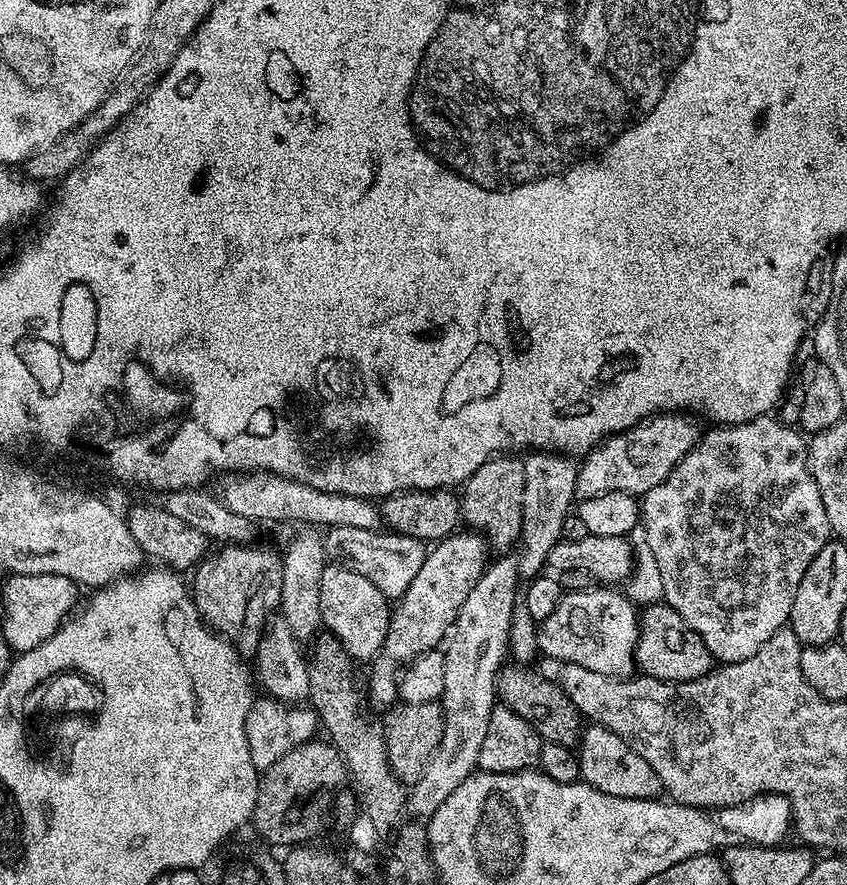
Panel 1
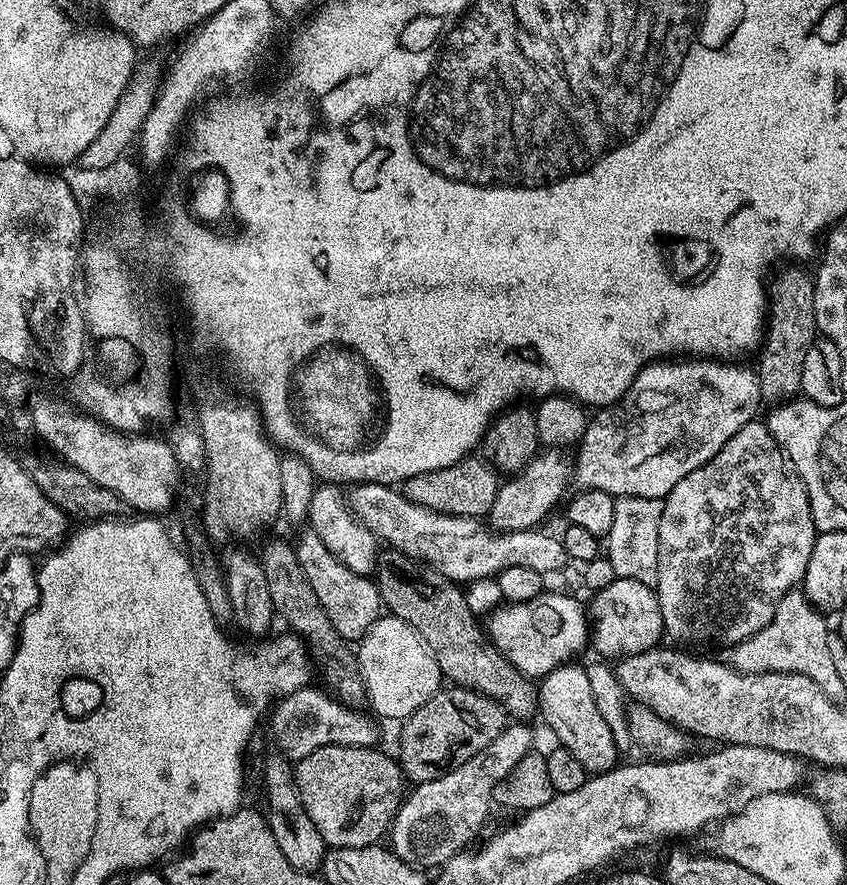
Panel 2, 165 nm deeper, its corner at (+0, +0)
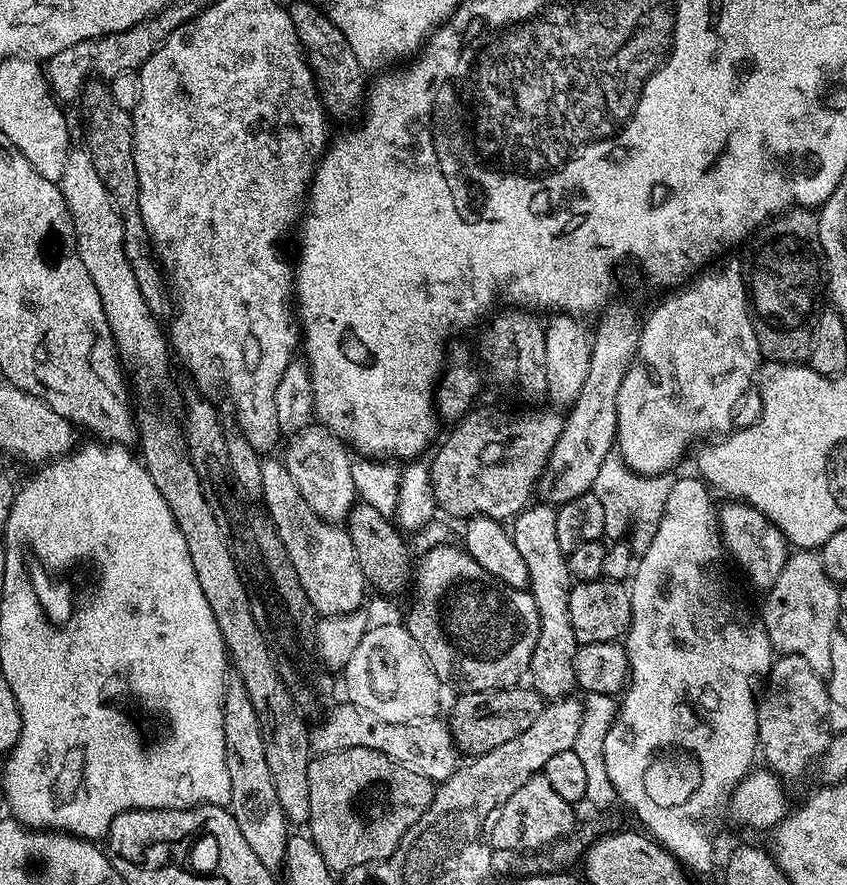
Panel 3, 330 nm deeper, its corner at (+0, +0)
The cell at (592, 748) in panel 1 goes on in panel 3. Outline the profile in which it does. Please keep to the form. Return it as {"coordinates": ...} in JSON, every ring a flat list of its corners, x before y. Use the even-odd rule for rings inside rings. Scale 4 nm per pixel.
{"coordinates":[[548,502,539,503,533,503,519,512,511,521,510,531,514,546,518,546,526,562,526,570,530,570,527,591,532,593,534,606,538,606,540,615,538,642,534,646,530,665,530,684,545,701,551,702,573,695,576,688,574,658,578,645,574,626,570,626,570,590,574,581,568,569,567,555,562,546,558,546,556,508]]}

